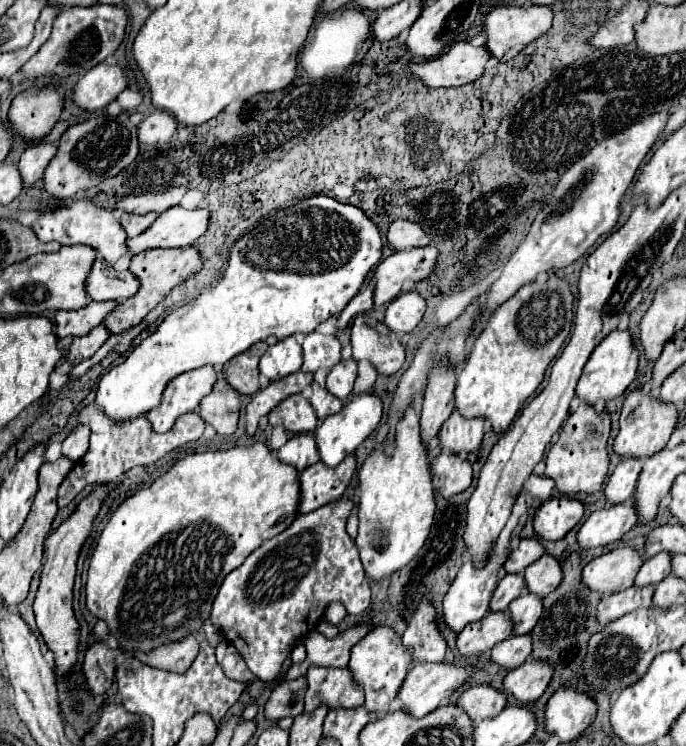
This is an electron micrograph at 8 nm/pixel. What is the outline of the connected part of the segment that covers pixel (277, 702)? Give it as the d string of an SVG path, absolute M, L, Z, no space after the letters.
M306 677L282 681L272 691L266 703L266 717L278 721L282 717L296 717L304 711L304 693L308 689Z

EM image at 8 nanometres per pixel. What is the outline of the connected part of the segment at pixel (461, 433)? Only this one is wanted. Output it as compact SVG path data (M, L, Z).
M458 409L452 411L452 415L444 421L440 427L440 445L446 453L466 455L470 451L476 451L480 447L484 435L484 417L472 417L466 419L458 413Z

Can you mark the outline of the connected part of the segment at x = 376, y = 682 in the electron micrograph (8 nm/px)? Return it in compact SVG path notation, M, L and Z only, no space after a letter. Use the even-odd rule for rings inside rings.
M376 627L372 633L368 633L360 643L352 647L352 657L348 663L348 669L352 669L354 677L360 685L364 685L366 691L366 707L376 713L386 713L390 709L390 703L396 699L406 673L410 671L412 655L402 645L400 635L392 627Z

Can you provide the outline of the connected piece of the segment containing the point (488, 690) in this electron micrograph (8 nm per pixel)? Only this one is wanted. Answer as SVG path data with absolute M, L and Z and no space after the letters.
M474 685L470 689L466 689L460 699L458 705L474 719L474 721L482 721L488 717L494 717L496 713L500 713L506 707L508 695L504 691L498 691L490 685Z

